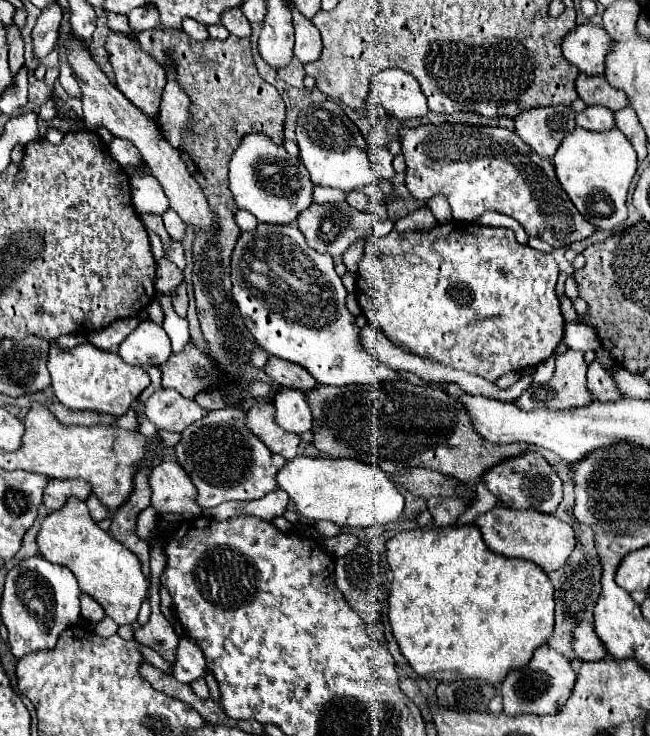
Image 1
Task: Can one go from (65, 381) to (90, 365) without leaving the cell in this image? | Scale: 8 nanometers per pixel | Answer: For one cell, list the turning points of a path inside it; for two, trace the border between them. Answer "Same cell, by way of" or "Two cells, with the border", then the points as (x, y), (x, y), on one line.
Same cell, by way of (77, 374)

